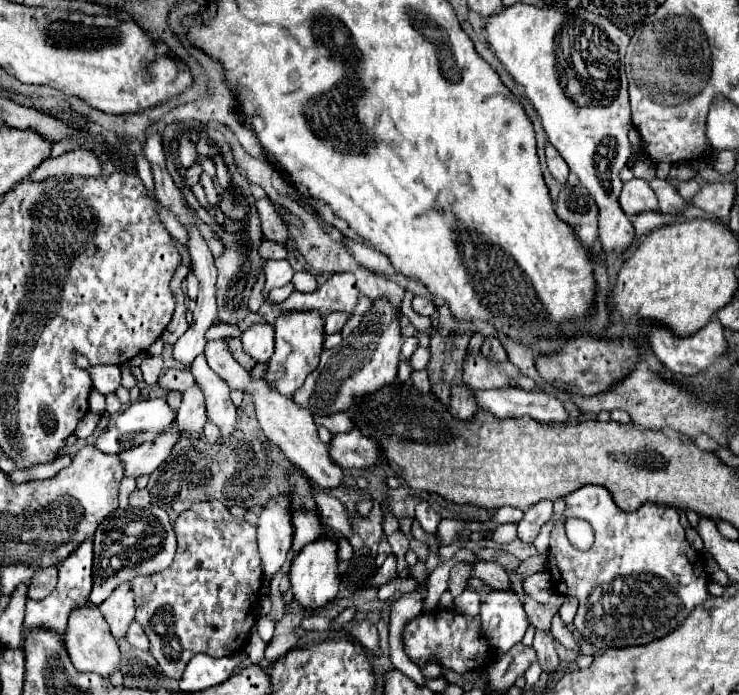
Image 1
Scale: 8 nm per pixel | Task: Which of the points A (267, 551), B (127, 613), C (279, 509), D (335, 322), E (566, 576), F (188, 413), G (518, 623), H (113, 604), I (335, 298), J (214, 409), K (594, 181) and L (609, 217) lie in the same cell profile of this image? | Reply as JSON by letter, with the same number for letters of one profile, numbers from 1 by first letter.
{"A":1,"B":2,"C":1,"D":3,"E":4,"F":5,"G":6,"H":2,"I":7,"J":8,"K":9,"L":9}

